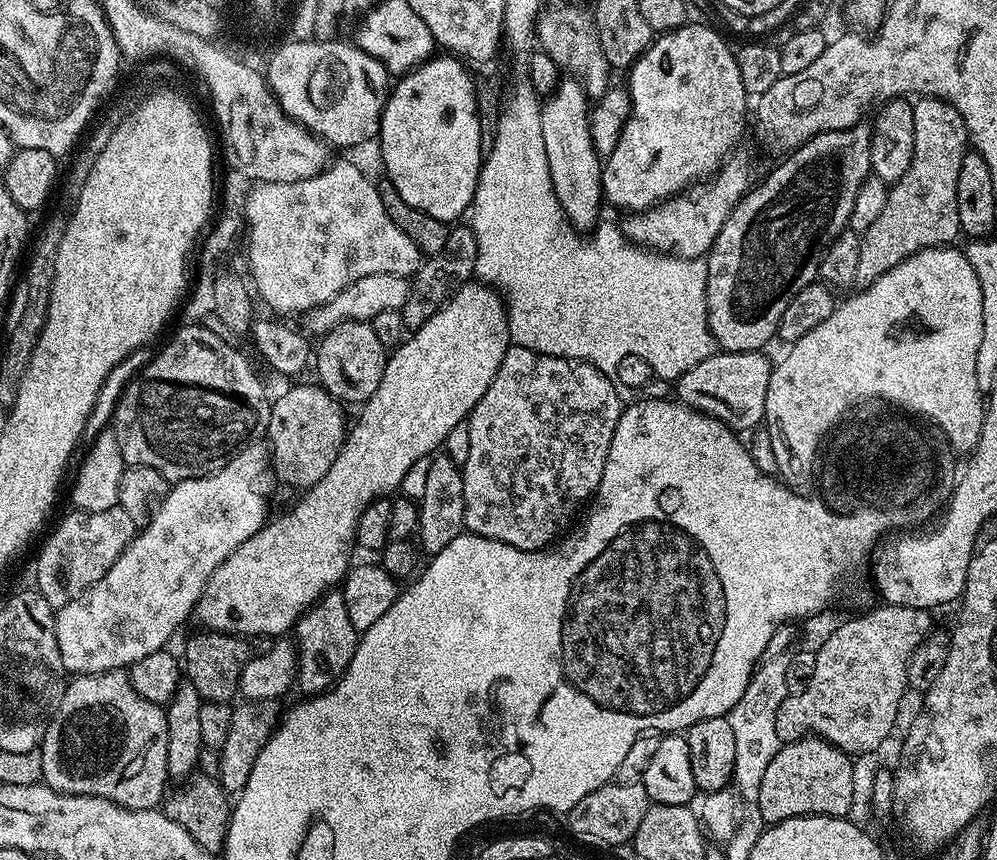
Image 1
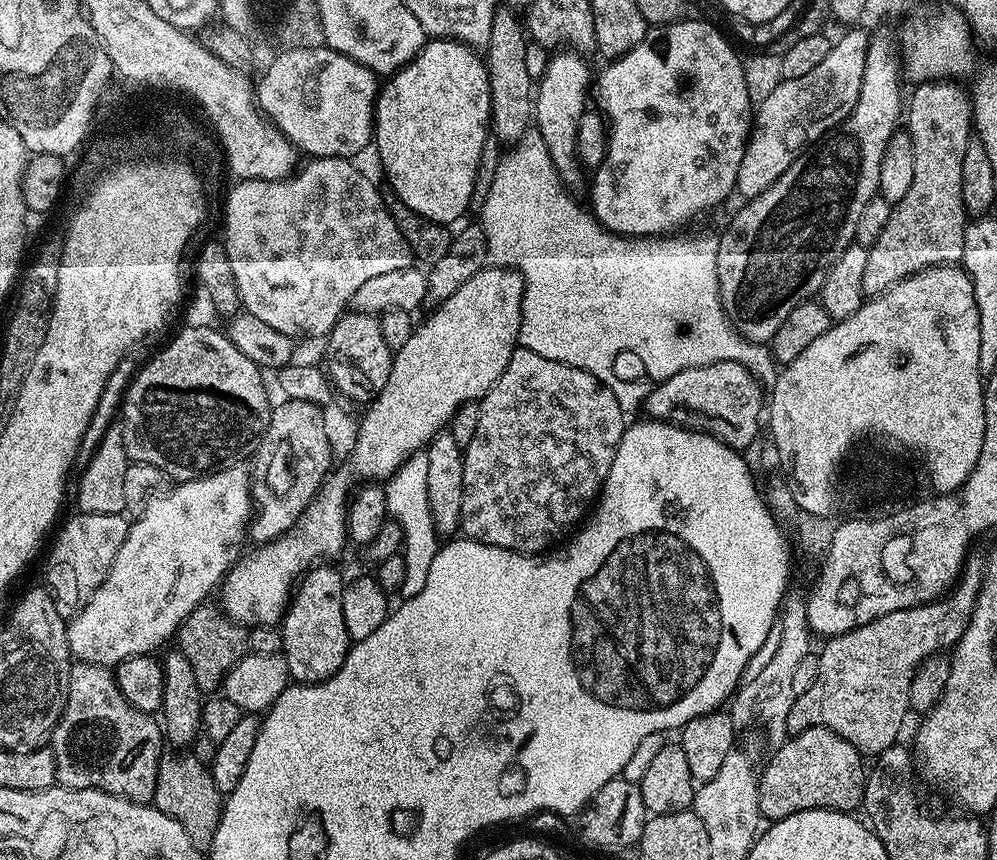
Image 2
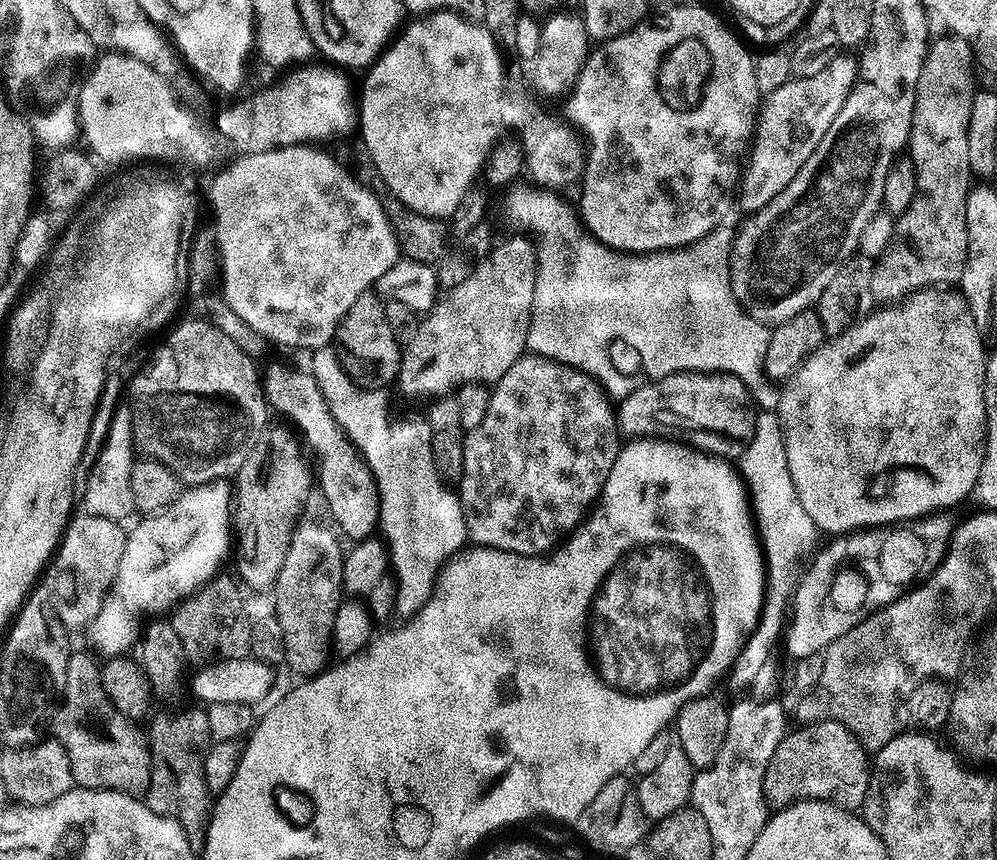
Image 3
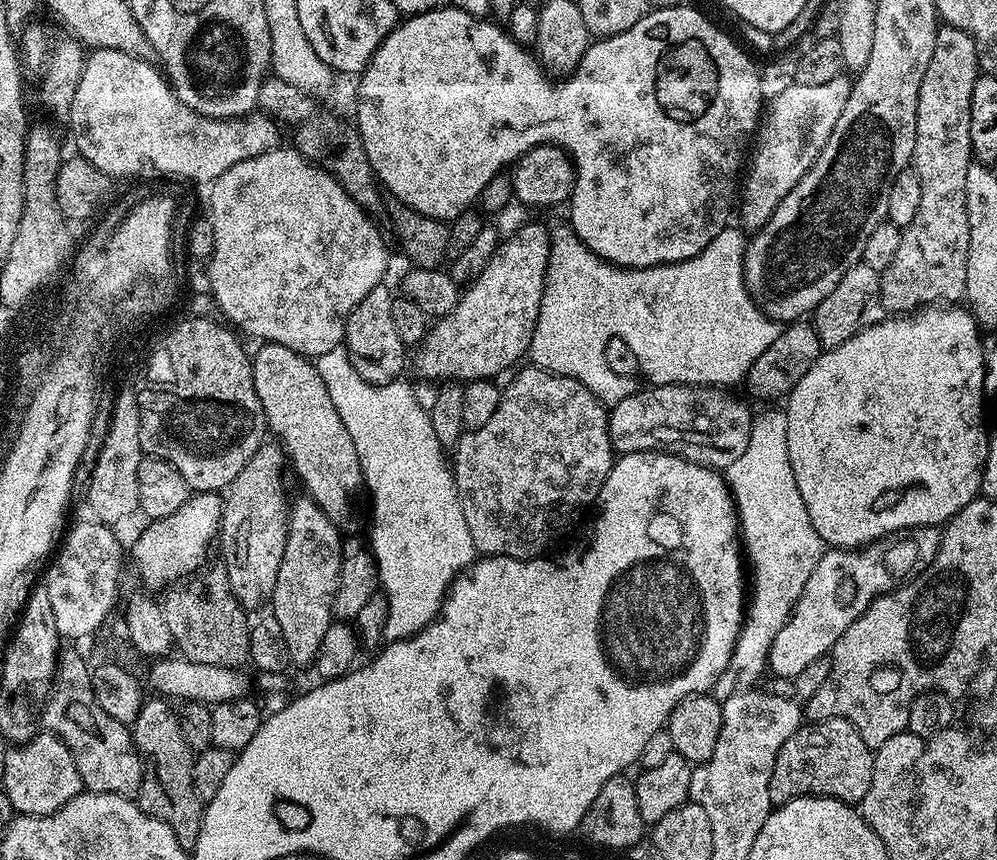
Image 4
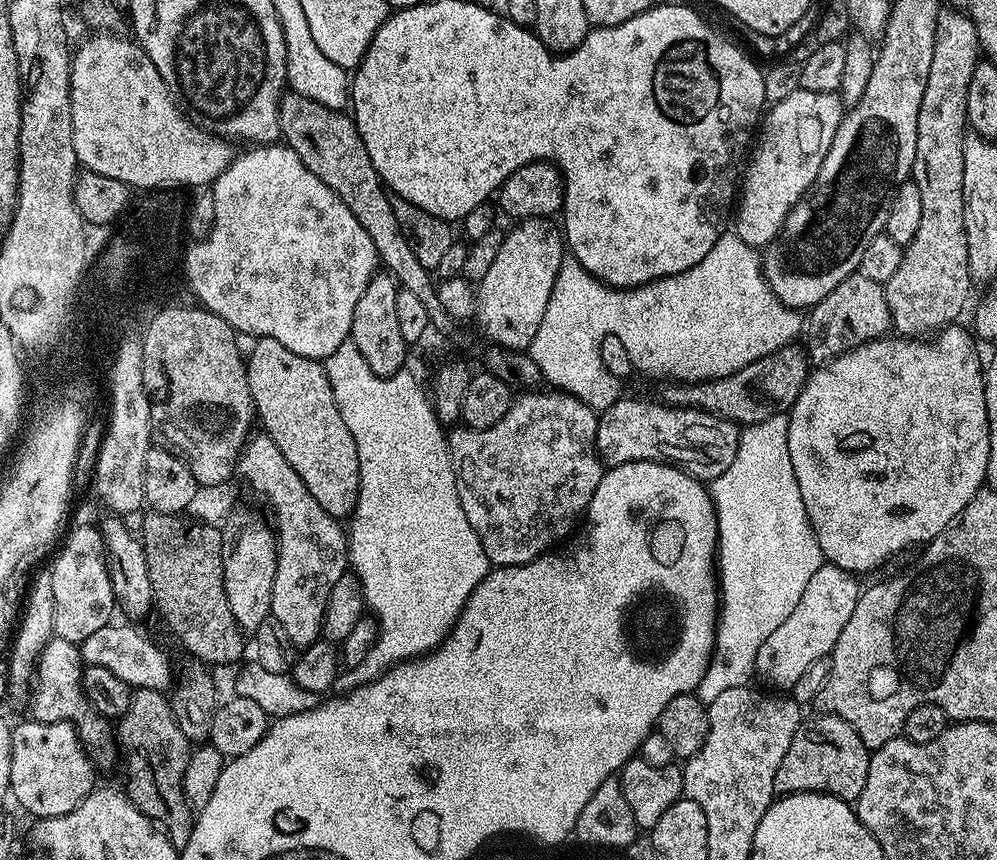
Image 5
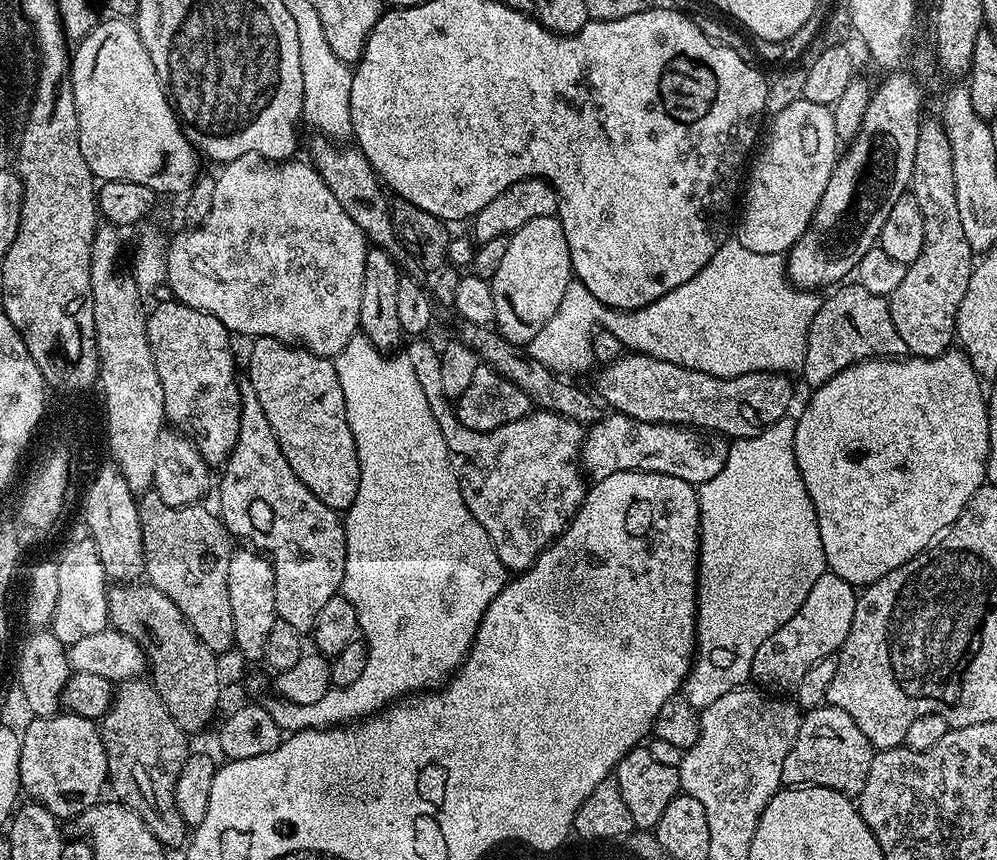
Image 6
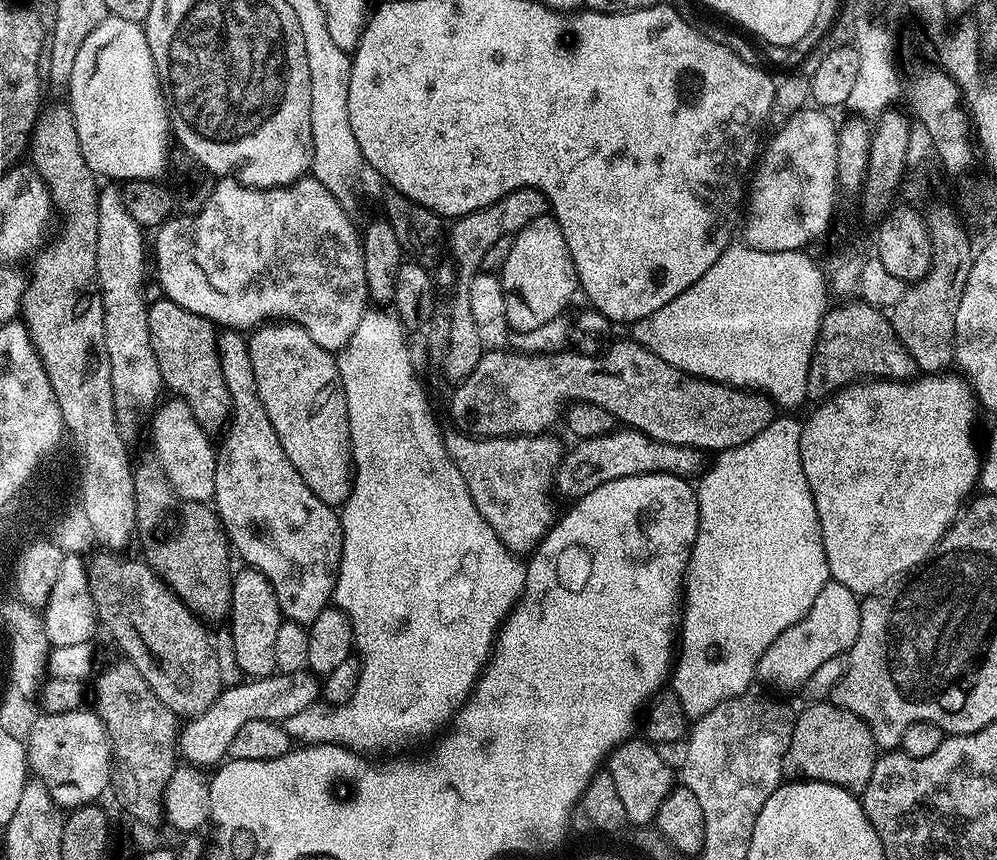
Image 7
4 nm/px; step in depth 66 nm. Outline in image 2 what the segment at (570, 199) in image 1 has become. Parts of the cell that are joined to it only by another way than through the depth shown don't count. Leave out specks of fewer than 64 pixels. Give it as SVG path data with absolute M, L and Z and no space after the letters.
M556 50L548 57L548 65L544 71L544 76L539 80L538 87L534 92L534 128L535 131L542 134L542 138L546 142L546 150L550 150L550 158L556 167L556 173L565 185L573 186L580 180L580 172L582 173L582 165L580 162L580 154L576 151L576 131L578 130L578 122L582 118L582 114L586 110L584 99L590 96L590 76L588 80L588 64L583 55L575 50Z

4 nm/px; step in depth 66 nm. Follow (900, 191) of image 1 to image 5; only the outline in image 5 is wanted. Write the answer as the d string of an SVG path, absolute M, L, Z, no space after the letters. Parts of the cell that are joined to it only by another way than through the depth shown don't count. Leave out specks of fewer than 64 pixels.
M951 6L941 7L934 30L934 58L930 58L930 74L926 78L926 90L922 94L922 106L918 110L918 146L911 174L911 179L922 194L922 222L918 222L918 234L914 234L914 238L904 248L902 266L898 266L894 278L884 284L886 306L890 310L893 329L904 338L924 338L959 321L956 319L968 300L968 291L974 288L966 258L962 146L968 123L967 90L974 75L974 68L981 60L980 31L977 30L976 23L969 18L967 11Z

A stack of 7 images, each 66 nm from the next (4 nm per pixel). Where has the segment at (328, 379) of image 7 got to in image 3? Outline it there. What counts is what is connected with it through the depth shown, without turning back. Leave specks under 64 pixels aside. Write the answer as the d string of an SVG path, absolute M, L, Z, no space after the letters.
M272 364L268 369L266 367L263 369L262 383L271 411L289 416L293 420L291 423L302 434L304 431L308 438L307 447L309 449L312 447L320 459L318 492L324 495L324 500L328 503L328 512L333 520L331 523L341 533L344 531L349 536L349 541L369 539L380 527L380 495L376 480L372 477L363 455L356 451L352 441L345 436L344 430L339 428L332 415L328 413L328 407L314 378L307 371L295 372L292 368Z

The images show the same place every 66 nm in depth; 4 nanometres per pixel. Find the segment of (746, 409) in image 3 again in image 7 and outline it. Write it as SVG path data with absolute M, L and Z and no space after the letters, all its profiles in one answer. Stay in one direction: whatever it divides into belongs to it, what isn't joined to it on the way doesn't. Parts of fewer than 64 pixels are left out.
M627 426L617 427L598 437L581 439L574 444L576 445L569 452L567 449L563 453L554 481L559 495L561 492L564 496L572 496L571 498L590 494L590 490L602 486L602 482L614 482L623 476L645 476L648 472L661 472L692 478L692 475L695 477L705 467L701 449L663 444L660 440L650 438L645 432Z

